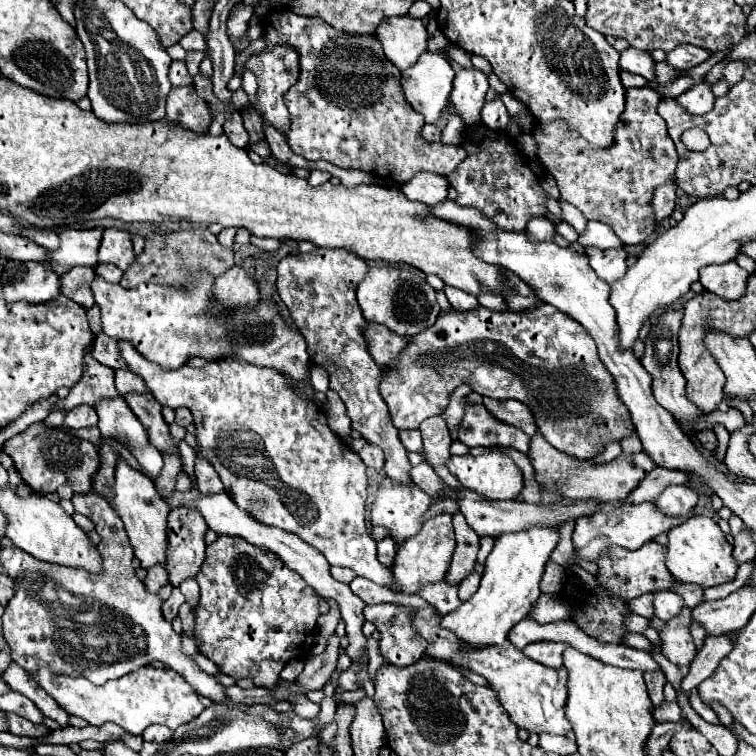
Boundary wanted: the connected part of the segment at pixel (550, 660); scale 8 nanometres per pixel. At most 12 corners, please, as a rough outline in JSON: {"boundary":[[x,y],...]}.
{"boundary":[[535,642],[523,654],[549,668],[561,668],[565,642]]}

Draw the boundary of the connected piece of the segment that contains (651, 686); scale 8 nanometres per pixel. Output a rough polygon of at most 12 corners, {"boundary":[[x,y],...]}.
{"boundary":[[661,670],[645,672],[645,684],[653,706],[663,698],[665,676]]}

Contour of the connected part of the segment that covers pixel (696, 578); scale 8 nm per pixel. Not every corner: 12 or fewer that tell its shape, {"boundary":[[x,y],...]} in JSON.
{"boundary":[[709,516],[667,534],[667,570],[703,588],[731,582],[731,544]]}

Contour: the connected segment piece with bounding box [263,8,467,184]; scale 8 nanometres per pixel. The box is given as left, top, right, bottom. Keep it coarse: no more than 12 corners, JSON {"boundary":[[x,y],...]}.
{"boundary":[[271,8],[301,78],[285,136],[305,160],[397,184],[449,176],[375,36]]}

